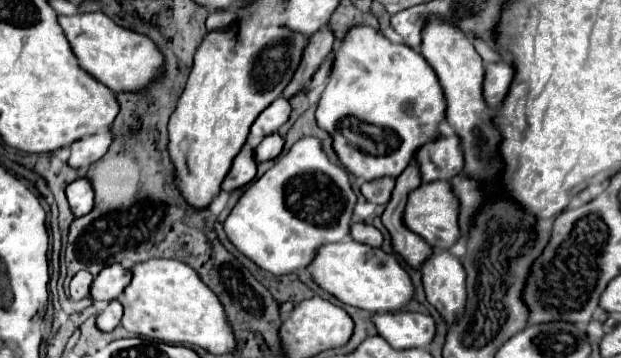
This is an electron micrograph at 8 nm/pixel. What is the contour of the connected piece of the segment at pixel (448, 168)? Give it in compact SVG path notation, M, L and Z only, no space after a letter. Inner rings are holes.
M440 133L438 139L432 139L416 153L420 163L422 181L450 181L464 167L464 155L460 149L460 139L454 133Z

